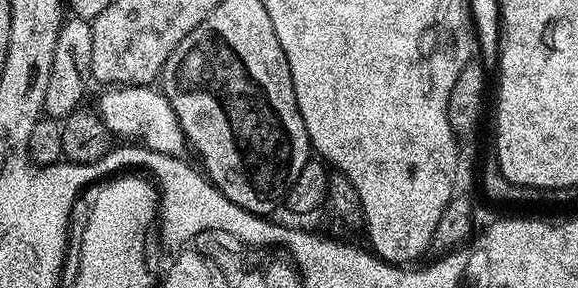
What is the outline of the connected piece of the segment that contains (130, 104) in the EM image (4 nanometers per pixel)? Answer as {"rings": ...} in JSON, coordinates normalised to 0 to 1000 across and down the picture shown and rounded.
{"rings":[[[266,299],[199,302],[180,316],[185,319],[171,344],[168,410],[194,472],[208,469],[213,479],[208,486],[227,503],[246,500],[253,521],[272,538],[303,545],[311,535],[308,524],[320,510],[317,455],[292,351]]]}

